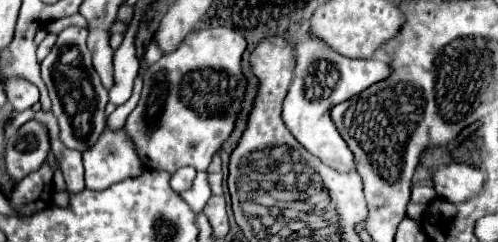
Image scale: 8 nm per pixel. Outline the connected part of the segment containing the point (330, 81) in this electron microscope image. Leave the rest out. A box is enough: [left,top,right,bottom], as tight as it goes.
[282,33,392,171]

